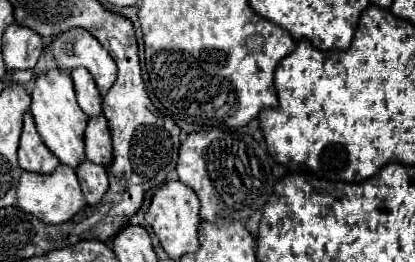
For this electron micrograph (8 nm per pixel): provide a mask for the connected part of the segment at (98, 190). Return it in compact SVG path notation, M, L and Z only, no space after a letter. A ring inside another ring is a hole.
M88 160L80 162L80 166L76 168L76 176L82 188L82 194L86 198L86 202L90 206L98 204L100 198L104 196L104 192L108 190L108 176L106 176L106 168L96 166Z

